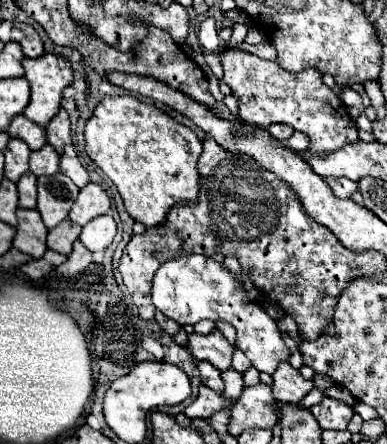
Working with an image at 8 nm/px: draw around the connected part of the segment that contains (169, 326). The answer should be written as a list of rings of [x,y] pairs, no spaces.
[[[156,311],[156,321],[158,321],[158,325],[168,333],[168,335],[176,335],[178,331],[180,331],[180,325],[178,323],[174,323],[172,319],[168,319],[164,313],[160,313],[160,311]]]

